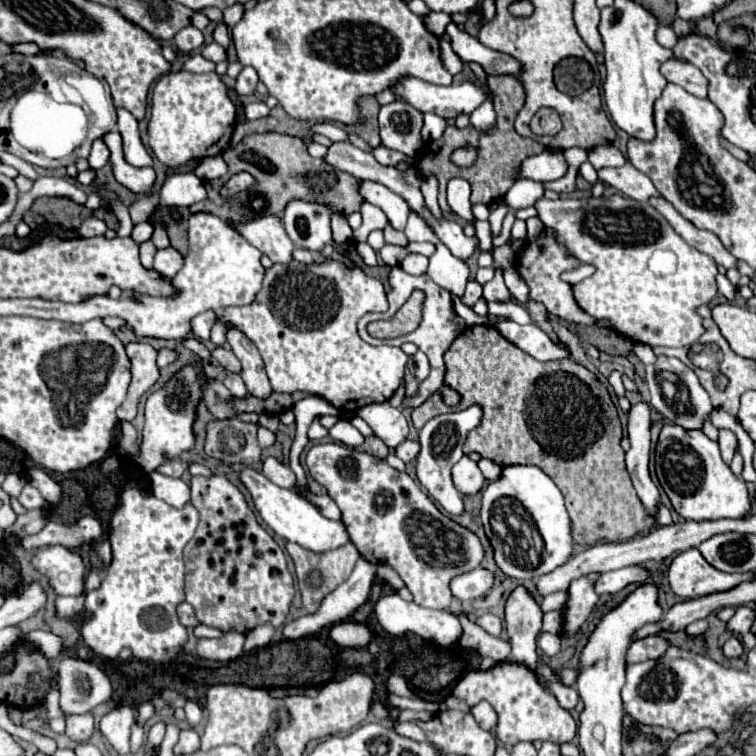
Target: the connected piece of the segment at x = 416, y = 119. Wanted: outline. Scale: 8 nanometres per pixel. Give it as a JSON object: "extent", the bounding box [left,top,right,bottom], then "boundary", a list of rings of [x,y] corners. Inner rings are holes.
{"extent":[379,100,423,158],"boundary":[[[395,100],[391,104],[381,106],[379,110],[379,136],[381,144],[403,152],[409,158],[415,158],[419,148],[423,146],[421,138],[423,114],[411,104]]]}

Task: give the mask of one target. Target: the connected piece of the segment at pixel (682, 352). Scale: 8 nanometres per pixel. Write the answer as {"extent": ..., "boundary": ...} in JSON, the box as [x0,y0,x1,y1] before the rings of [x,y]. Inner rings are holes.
{"extent":[653,346,689,362],"boundary":[[[655,346],[653,350],[655,350],[655,354],[677,356],[677,358],[681,358],[681,362],[689,362],[689,356],[687,356],[687,350],[685,348],[661,348],[661,346]]]}

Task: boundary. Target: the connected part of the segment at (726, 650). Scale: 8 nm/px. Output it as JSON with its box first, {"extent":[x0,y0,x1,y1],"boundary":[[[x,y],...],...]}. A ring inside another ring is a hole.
{"extent":[723,636,743,658],"boundary":[[[731,636],[731,638],[723,644],[723,654],[725,654],[727,658],[737,658],[737,656],[743,654],[743,644],[741,644],[735,636]]]}

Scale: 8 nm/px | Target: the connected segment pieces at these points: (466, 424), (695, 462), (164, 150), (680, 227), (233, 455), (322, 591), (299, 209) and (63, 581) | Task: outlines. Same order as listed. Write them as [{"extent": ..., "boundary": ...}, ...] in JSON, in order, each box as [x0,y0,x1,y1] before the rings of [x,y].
[{"extent":[417,404,483,514],"boundary":[[[473,404],[465,410],[459,412],[449,412],[449,414],[439,414],[431,418],[421,430],[419,430],[419,444],[421,450],[417,454],[417,478],[421,486],[427,488],[429,496],[441,504],[441,508],[449,514],[461,514],[463,512],[463,496],[457,492],[457,488],[451,482],[451,468],[455,462],[461,460],[463,456],[463,442],[467,434],[479,426],[483,418],[481,406]]]},{"extent":[655,424,751,520],"boundary":[[[665,424],[655,448],[655,470],[673,508],[687,520],[743,518],[751,508],[745,482],[735,478],[731,468],[721,460],[717,442],[709,440],[701,430]]]},{"extent":[149,72,235,166],"boundary":[[[171,72],[157,80],[151,100],[149,146],[165,166],[181,166],[195,158],[221,154],[235,126],[235,106],[227,96],[227,86],[215,74]]]},{"extent":[649,196,737,268],"boundary":[[[653,196],[653,198],[649,198],[649,204],[651,204],[653,208],[657,208],[657,210],[665,216],[665,220],[673,226],[673,230],[675,230],[687,244],[691,244],[691,246],[697,248],[699,252],[711,256],[717,264],[721,264],[721,266],[725,266],[725,268],[735,268],[735,262],[737,262],[735,256],[731,256],[731,252],[727,252],[727,250],[723,248],[721,240],[719,240],[713,232],[695,228],[695,226],[693,226],[689,220],[685,220],[665,198]]]},{"extent":[205,418,261,466],"boundary":[[[239,418],[213,420],[205,426],[205,452],[221,462],[237,462],[253,466],[261,460],[261,446],[257,442],[259,424],[243,422]]]},{"extent":[287,542,355,612],"boundary":[[[287,542],[287,552],[293,558],[295,564],[295,574],[297,574],[297,582],[299,582],[299,590],[301,590],[301,598],[303,598],[303,608],[307,612],[315,612],[321,604],[321,600],[335,590],[343,580],[347,580],[347,576],[351,574],[353,566],[355,566],[355,546],[347,544],[339,550],[327,550],[327,552],[311,552],[295,542]]]},{"extent":[283,200,333,250],"boundary":[[[291,200],[283,210],[283,224],[295,246],[319,250],[331,242],[331,216],[333,210],[327,204]]]},{"extent":[33,546,85,596],"boundary":[[[49,546],[33,556],[33,566],[51,578],[57,596],[77,596],[85,582],[83,558],[63,546]]]}]

